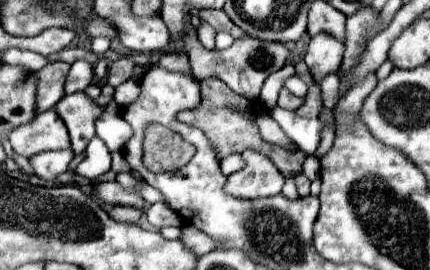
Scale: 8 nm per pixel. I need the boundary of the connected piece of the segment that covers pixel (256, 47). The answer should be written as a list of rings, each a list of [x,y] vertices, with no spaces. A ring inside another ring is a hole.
[[[190,26],[186,30],[182,40],[184,40],[184,52],[190,58],[192,74],[198,80],[204,80],[208,76],[216,76],[216,78],[224,80],[236,94],[240,94],[248,100],[258,100],[258,94],[262,90],[264,80],[272,72],[280,70],[290,56],[290,50],[282,42],[266,42],[266,40],[258,40],[258,38],[252,38],[252,36],[244,36],[244,38],[234,40],[234,44],[228,50],[206,50],[200,44],[194,26]]]

